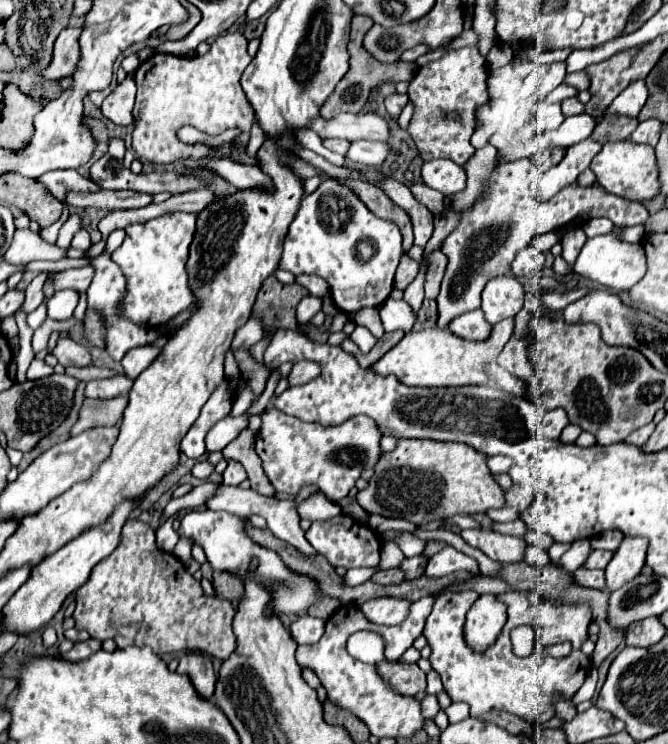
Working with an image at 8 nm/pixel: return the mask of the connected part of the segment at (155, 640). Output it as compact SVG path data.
M139 520L125 522L119 546L93 568L89 580L77 590L77 608L73 612L77 630L87 630L91 638L97 640L113 638L119 648L151 646L153 652L159 656L195 650L221 660L227 660L237 648L237 638L231 628L233 616L233 604L215 596L207 596L201 588L201 582L195 580L173 554L157 548L155 530Z

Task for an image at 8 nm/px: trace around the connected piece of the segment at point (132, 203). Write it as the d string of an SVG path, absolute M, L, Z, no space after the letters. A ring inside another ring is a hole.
M99 188L97 192L81 194L81 192L69 192L67 194L67 204L77 206L77 208L87 208L95 206L101 210L135 210L135 208L145 208L153 202L151 194L143 192L131 192L131 190L105 190Z

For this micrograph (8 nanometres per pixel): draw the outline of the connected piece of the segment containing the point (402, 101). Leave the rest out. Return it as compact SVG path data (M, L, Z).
M389 94L387 98L385 98L385 108L387 108L387 114L393 118L393 120L397 120L399 118L399 114L401 114L401 110L405 108L405 104L407 104L407 94Z

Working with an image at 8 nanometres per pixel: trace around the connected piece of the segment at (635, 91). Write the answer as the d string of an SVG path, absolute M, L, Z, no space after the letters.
M635 80L631 82L603 112L603 116L607 114L627 114L627 116L637 116L639 110L643 108L647 100L647 86L645 80Z

